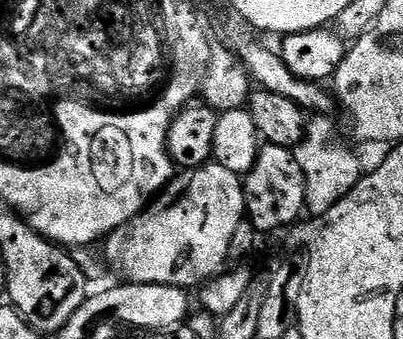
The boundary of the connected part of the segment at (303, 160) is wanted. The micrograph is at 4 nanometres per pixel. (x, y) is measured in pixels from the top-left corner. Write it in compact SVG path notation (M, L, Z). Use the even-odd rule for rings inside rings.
M312 114L308 118L306 135L301 144L294 146L294 159L305 174L306 208L313 215L329 211L359 182L362 173L352 148L335 144L335 125L328 114Z

